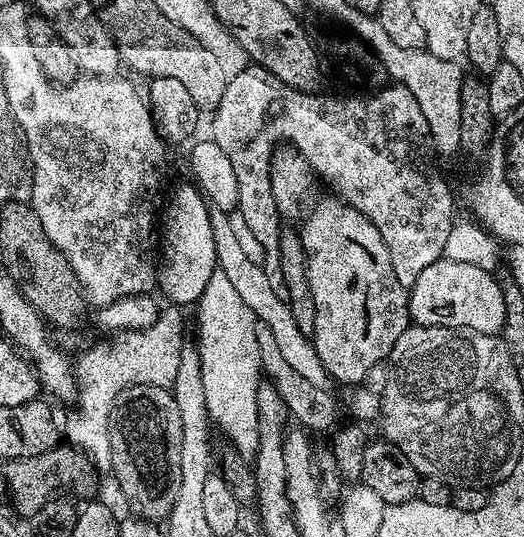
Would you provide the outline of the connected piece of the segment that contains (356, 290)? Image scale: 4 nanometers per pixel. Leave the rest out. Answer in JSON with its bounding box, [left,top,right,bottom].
[299,196,411,387]

